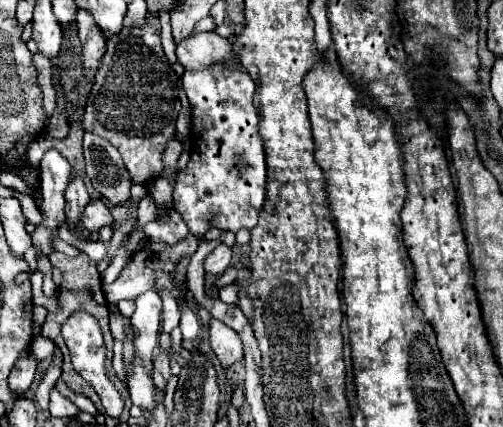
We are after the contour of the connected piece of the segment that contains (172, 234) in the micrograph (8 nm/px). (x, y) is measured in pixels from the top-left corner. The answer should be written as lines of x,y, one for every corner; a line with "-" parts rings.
175,208
169,210
169,220
153,220
149,222
143,232
151,242
161,242
165,246
175,246
179,240
189,236
189,228
185,226
185,220
179,216

